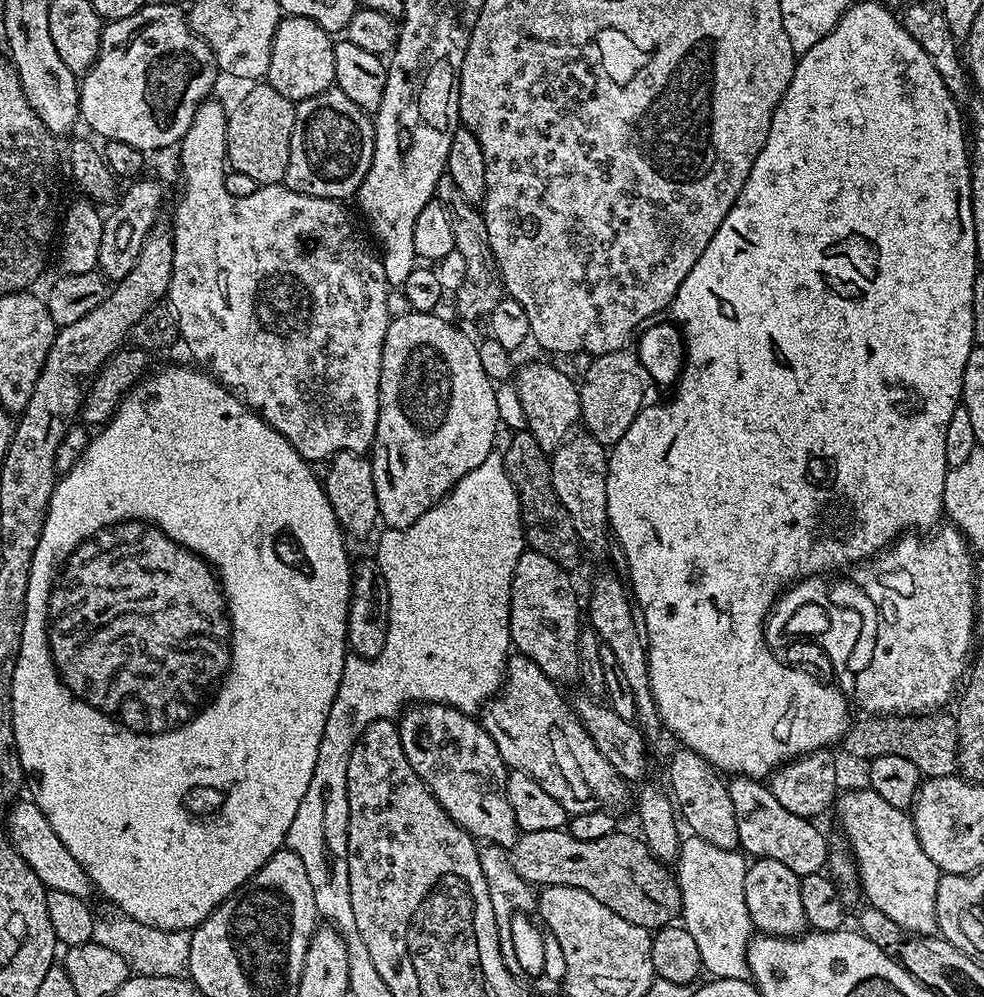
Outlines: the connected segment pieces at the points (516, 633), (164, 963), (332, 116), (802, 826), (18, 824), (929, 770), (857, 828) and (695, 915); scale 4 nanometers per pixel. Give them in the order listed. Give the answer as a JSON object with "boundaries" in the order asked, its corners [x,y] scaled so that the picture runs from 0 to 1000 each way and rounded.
{"boundaries":[[[[534,552],[526,560],[526,568],[522,568],[518,604],[518,636],[523,653],[541,661],[549,669],[551,676],[555,676],[569,688],[573,688],[576,682],[584,683],[589,676],[587,642],[591,629],[591,606],[590,603],[589,606],[585,603],[585,590],[577,578],[580,577],[561,563],[561,559]]],[[[127,919],[120,923],[99,922],[93,938],[95,946],[108,949],[131,963],[131,970],[139,977],[150,980],[181,980],[191,974],[193,945],[192,934],[165,934],[140,926]]],[[[343,87],[301,104],[299,134],[295,134],[295,162],[288,179],[290,189],[319,199],[347,203],[361,198],[378,165],[382,130],[380,120]]],[[[748,778],[739,783],[742,804],[746,804],[746,821],[750,824],[752,851],[761,860],[769,863],[795,865],[803,869],[811,880],[837,875],[843,854],[843,846],[828,830],[826,823],[819,818],[803,816],[799,808],[794,808],[791,800],[780,791],[779,785],[763,778]]],[[[32,800],[17,801],[7,811],[7,814],[8,840],[12,842],[12,848],[18,853],[18,857],[22,857],[26,869],[30,869],[30,873],[35,873],[35,877],[39,877],[46,892],[63,893],[63,897],[75,897],[86,901],[95,898],[92,881],[85,876],[83,869],[79,869],[75,857],[71,857],[71,853],[67,853],[67,849],[63,849],[63,841],[59,841],[59,837],[55,837],[55,828],[51,828],[51,824],[47,824],[47,816],[43,816],[43,812]]],[[[952,712],[937,718],[887,718],[879,717],[863,729],[858,737],[856,750],[870,762],[884,764],[893,758],[922,760],[933,768],[936,779],[957,780],[973,777],[976,769],[976,741],[972,719],[966,713]]],[[[875,788],[867,794],[855,793],[850,799],[848,807],[848,815],[854,821],[854,830],[858,834],[858,839],[862,842],[860,846],[861,854],[864,856],[867,863],[870,865],[870,877],[872,880],[872,891],[883,908],[892,913],[896,913],[896,917],[900,917],[900,921],[905,921],[908,925],[913,925],[913,929],[917,929],[923,935],[930,935],[932,939],[945,939],[952,934],[951,930],[951,902],[953,901],[953,885],[957,878],[955,871],[949,869],[949,865],[945,865],[945,860],[941,858],[941,853],[937,853],[937,845],[933,845],[933,837],[929,832],[929,824],[926,817],[918,810],[910,810],[904,808],[904,804],[900,804],[900,800],[896,800],[896,796],[892,796],[886,790]]],[[[702,837],[691,845],[685,878],[691,891],[693,930],[705,941],[713,957],[715,975],[730,983],[760,983],[760,947],[766,938],[762,913],[758,913],[756,886],[761,864],[752,853],[733,853]]]]}

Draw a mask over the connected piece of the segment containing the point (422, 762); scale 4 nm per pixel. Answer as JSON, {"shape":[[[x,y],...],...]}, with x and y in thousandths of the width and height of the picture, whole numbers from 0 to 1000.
{"shape":[[[420,705],[412,709],[404,729],[409,752],[413,752],[421,776],[441,795],[448,793],[447,786],[455,786],[450,801],[459,823],[485,844],[520,852],[530,836],[518,809],[518,800],[514,800],[518,771],[491,725],[483,717],[466,714],[455,706]]]}

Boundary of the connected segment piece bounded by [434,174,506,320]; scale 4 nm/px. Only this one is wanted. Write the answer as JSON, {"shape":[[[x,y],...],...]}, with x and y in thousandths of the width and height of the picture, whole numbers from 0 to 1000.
{"shape":[[[454,175],[447,178],[443,188],[443,202],[453,211],[457,219],[457,231],[461,231],[461,253],[472,264],[472,282],[463,293],[463,309],[476,321],[488,321],[499,318],[500,313],[513,300],[512,284],[506,271],[506,263],[502,259],[502,251],[498,251],[498,239],[494,235],[494,223],[491,212],[474,199],[470,199],[470,191],[465,191],[465,183]]]}

